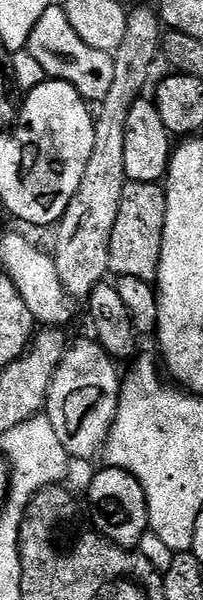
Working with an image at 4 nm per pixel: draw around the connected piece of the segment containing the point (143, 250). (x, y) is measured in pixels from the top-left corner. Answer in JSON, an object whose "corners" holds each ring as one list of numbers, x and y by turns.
{"corners":[[125,182,121,192,120,210,108,244,107,269,112,275,148,280,156,277,166,211,167,195,162,185,154,182]]}

